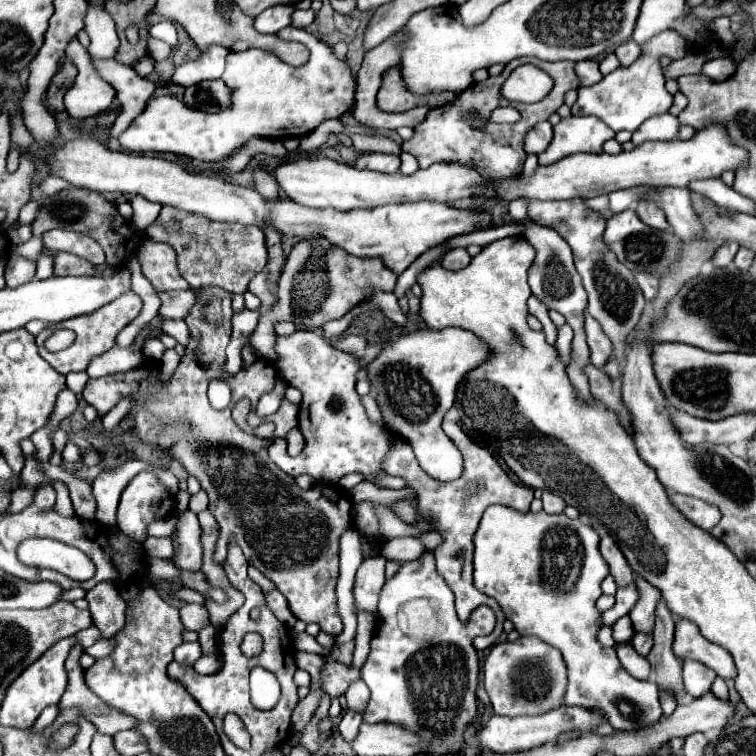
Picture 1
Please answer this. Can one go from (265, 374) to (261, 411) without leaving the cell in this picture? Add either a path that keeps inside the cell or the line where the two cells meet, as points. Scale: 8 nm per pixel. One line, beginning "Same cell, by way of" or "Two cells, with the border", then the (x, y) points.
Two cells, with the border (258, 405), (260, 399), (266, 393), (272, 391), (272, 389), (275, 387), (275, 382), (277, 381), (278, 375)

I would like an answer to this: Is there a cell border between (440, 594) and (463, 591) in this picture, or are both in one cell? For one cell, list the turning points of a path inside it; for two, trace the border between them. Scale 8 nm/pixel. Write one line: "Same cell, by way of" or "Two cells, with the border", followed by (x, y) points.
Two cells, with the border (433, 556), (438, 573), (442, 575), (448, 587), (453, 591), (457, 617), (463, 623), (466, 623), (473, 611), (482, 605), (491, 607), (496, 614)

